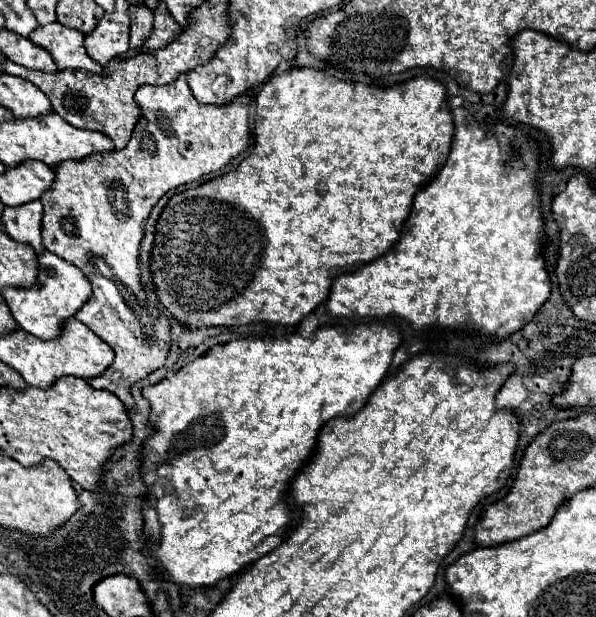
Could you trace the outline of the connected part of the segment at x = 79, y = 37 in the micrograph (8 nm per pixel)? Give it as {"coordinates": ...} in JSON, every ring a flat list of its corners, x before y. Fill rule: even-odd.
{"coordinates":[[60,22,40,26,36,32,32,32,30,40,52,54,58,70,84,70,92,74,104,70,86,54,84,34,64,28]]}

